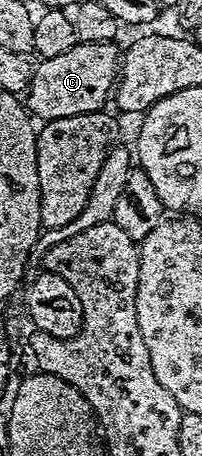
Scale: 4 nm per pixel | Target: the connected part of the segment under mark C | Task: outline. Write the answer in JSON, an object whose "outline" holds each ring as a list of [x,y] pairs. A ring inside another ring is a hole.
{"outline":[[[114,42],[110,43],[76,43],[73,49],[59,54],[52,59],[39,59],[34,64],[31,73],[31,84],[27,87],[25,106],[32,116],[39,121],[50,121],[61,117],[77,117],[90,111],[100,110],[103,102],[110,100],[113,88],[117,82],[119,65],[121,62],[120,48],[115,48]]]}

